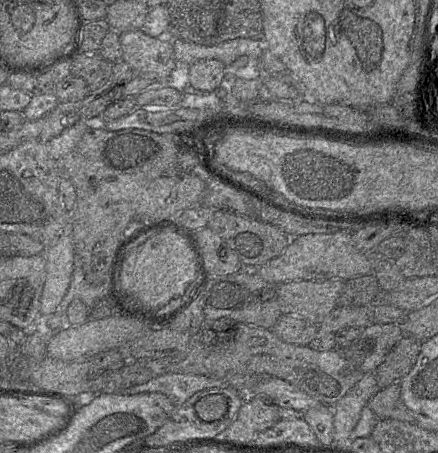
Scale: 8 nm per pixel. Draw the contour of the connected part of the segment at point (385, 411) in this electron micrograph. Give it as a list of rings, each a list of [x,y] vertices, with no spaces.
[[[399,382],[380,389],[370,399],[368,406],[378,420],[397,419],[409,423],[416,422],[414,412],[402,401]]]

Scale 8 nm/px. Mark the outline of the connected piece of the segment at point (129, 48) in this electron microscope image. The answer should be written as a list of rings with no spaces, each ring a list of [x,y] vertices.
[[[142,29],[119,33],[122,59],[136,74],[168,77],[175,68],[173,46],[169,37],[151,37]]]

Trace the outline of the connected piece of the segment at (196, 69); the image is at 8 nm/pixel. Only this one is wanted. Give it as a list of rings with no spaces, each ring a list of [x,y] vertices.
[[[203,59],[189,65],[189,85],[196,90],[213,92],[223,85],[225,65],[215,59]]]

